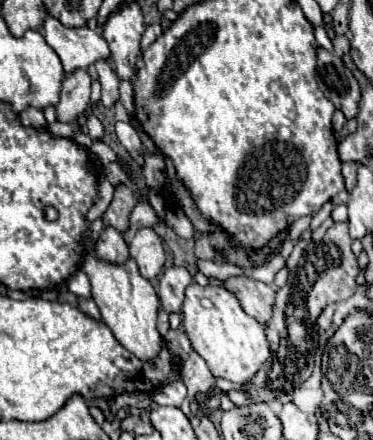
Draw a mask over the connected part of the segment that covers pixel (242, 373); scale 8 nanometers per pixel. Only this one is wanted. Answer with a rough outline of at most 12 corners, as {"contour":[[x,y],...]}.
{"contour":[[187,286],[183,328],[211,374],[251,380],[265,326],[223,286]]}

